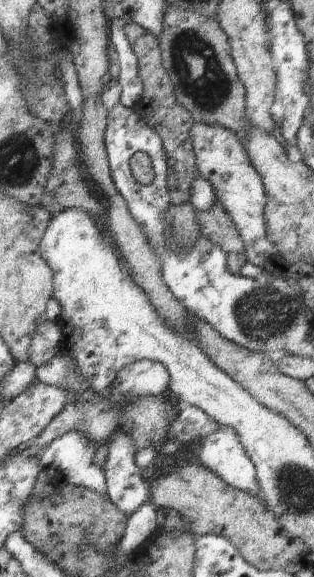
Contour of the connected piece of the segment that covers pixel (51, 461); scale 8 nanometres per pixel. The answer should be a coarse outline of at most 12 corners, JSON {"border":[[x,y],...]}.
{"border":[[80,431],[52,441],[39,457],[55,485],[105,494],[97,451]]}

